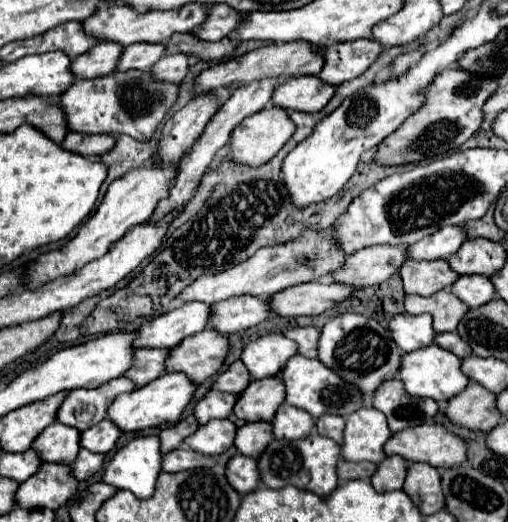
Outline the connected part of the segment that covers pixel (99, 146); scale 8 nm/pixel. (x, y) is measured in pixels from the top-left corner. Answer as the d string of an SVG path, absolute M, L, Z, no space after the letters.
M67 133L67 137L63 139L61 147L71 151L71 153L79 153L83 157L97 157L103 155L105 151L113 149L115 141L113 135L81 135L81 133Z

